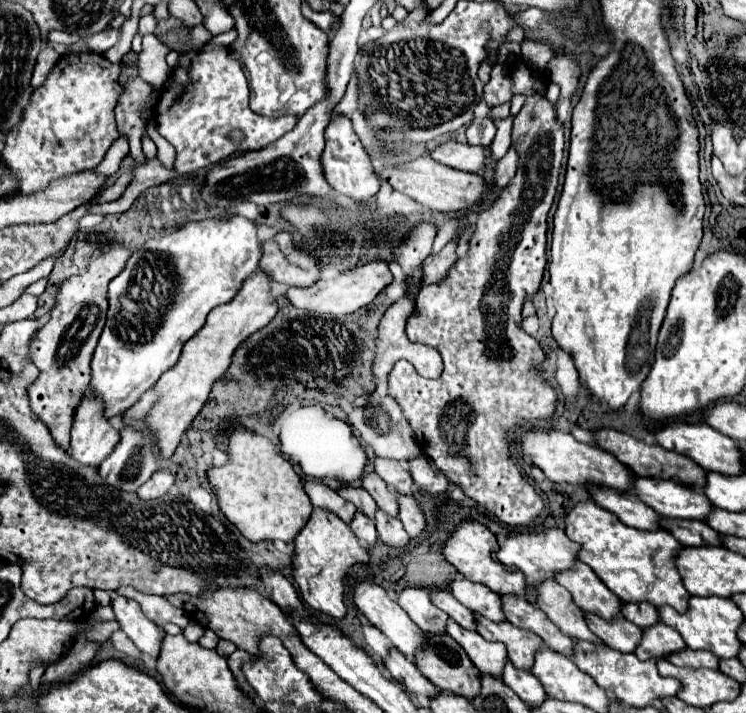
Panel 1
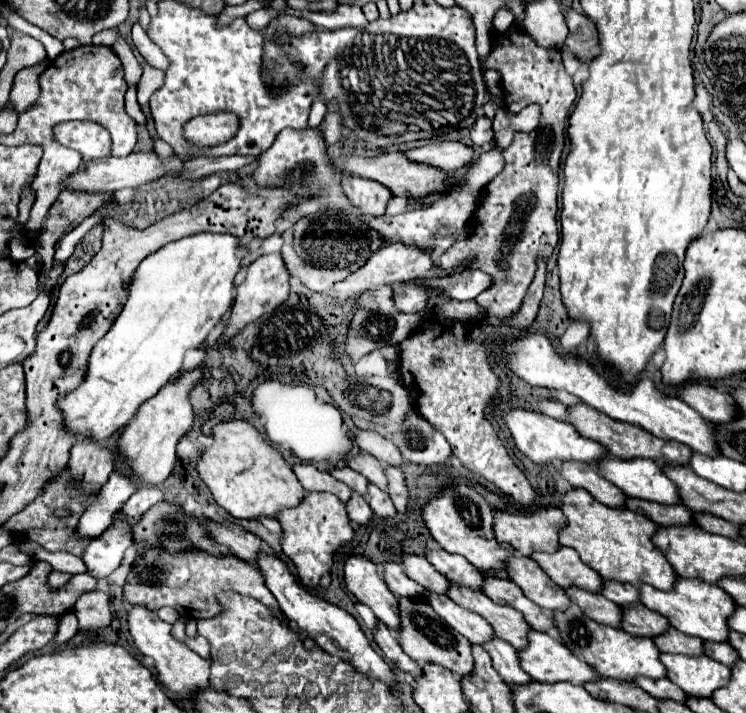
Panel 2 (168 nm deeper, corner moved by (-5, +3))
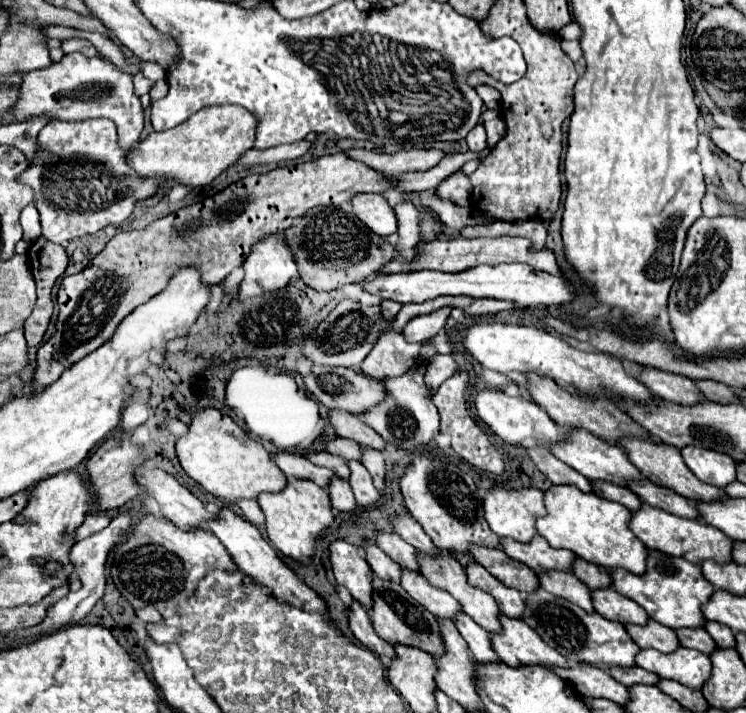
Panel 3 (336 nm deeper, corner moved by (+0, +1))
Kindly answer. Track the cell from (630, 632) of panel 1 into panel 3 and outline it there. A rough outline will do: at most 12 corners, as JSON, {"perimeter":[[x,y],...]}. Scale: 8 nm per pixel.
{"perimeter":[[539,574],[543,590],[595,612],[589,588],[575,574]]}

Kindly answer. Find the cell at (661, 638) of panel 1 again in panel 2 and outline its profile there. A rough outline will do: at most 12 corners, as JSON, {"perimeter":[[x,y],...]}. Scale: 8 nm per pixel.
{"perimeter":[[624,604],[622,630],[658,636],[670,624],[644,604]]}

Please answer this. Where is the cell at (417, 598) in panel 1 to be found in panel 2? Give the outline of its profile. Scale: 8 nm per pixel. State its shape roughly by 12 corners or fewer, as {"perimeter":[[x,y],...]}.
{"perimeter":[[398,562],[384,564],[384,580],[396,596],[420,598],[424,588]]}

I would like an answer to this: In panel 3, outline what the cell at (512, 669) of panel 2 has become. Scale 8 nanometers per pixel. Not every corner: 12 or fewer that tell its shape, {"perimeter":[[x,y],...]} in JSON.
{"perimeter":[[467,614],[455,622],[479,664],[499,664],[489,632]]}

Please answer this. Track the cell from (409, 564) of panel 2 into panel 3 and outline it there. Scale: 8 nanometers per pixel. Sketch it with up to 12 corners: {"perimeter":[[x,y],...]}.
{"perimeter":[[379,534],[377,546],[401,568],[419,572],[417,550],[399,534]]}

